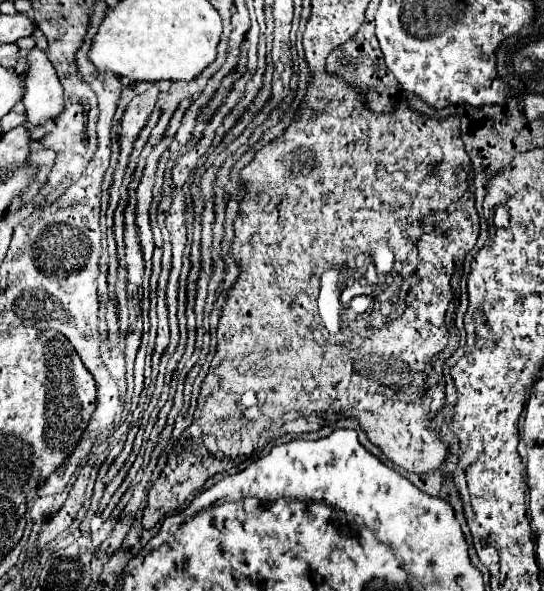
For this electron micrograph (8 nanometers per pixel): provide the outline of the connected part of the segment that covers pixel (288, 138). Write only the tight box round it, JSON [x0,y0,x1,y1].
[141,27,480,529]

